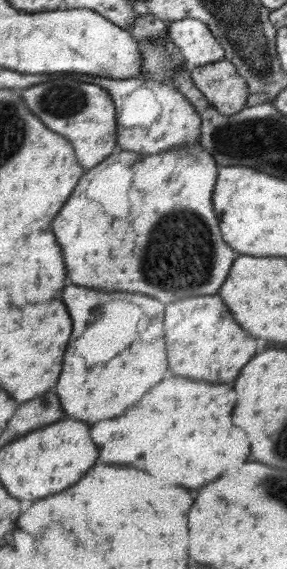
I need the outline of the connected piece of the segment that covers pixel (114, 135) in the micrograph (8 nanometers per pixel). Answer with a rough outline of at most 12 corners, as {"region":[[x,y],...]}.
{"region":[[88,82],[20,92],[86,168],[118,150],[111,92]]}

